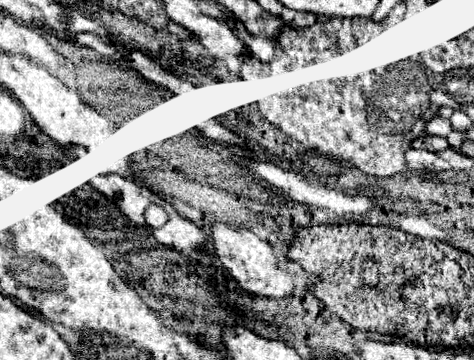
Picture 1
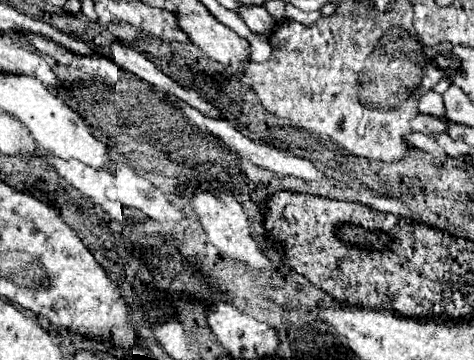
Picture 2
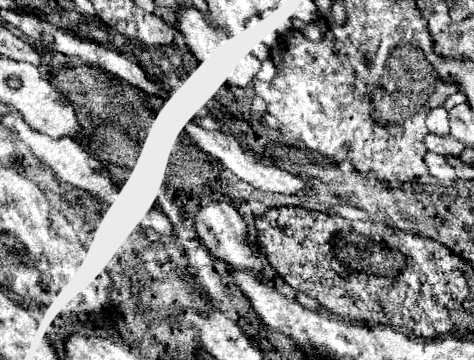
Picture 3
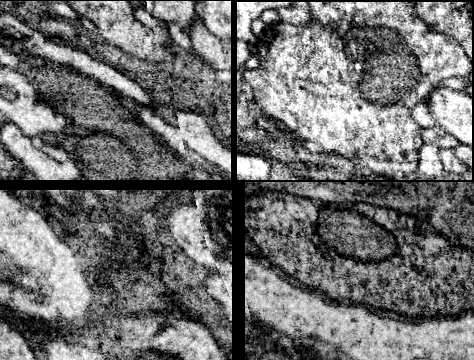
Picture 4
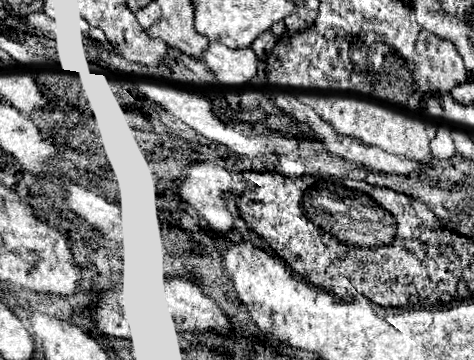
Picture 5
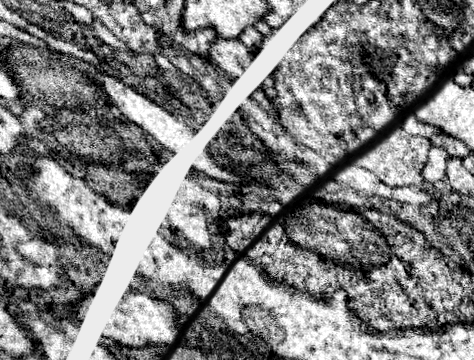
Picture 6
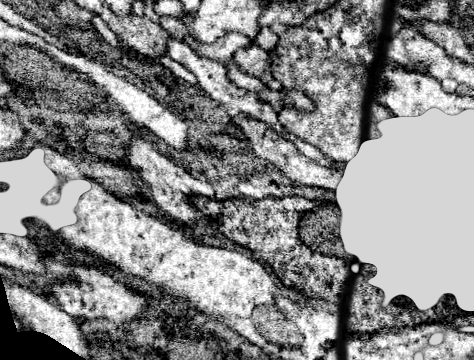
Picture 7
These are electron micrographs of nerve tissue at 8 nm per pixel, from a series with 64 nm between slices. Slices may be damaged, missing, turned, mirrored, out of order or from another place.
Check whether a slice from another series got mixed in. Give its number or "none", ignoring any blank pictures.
none

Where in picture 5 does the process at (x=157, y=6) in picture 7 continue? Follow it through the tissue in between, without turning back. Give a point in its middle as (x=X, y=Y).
(x=148, y=16)

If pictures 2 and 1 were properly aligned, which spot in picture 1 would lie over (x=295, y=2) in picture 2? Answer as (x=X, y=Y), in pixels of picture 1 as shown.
(x=293, y=8)

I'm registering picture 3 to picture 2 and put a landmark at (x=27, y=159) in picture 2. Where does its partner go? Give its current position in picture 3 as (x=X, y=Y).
(x=17, y=141)

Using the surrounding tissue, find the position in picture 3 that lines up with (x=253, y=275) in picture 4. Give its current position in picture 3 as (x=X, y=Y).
(x=255, y=288)

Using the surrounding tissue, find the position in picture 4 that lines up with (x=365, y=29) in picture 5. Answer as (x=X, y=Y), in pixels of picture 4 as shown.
(x=359, y=22)

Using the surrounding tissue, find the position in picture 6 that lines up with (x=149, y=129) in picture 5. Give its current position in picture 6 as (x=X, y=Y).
(x=122, y=140)

